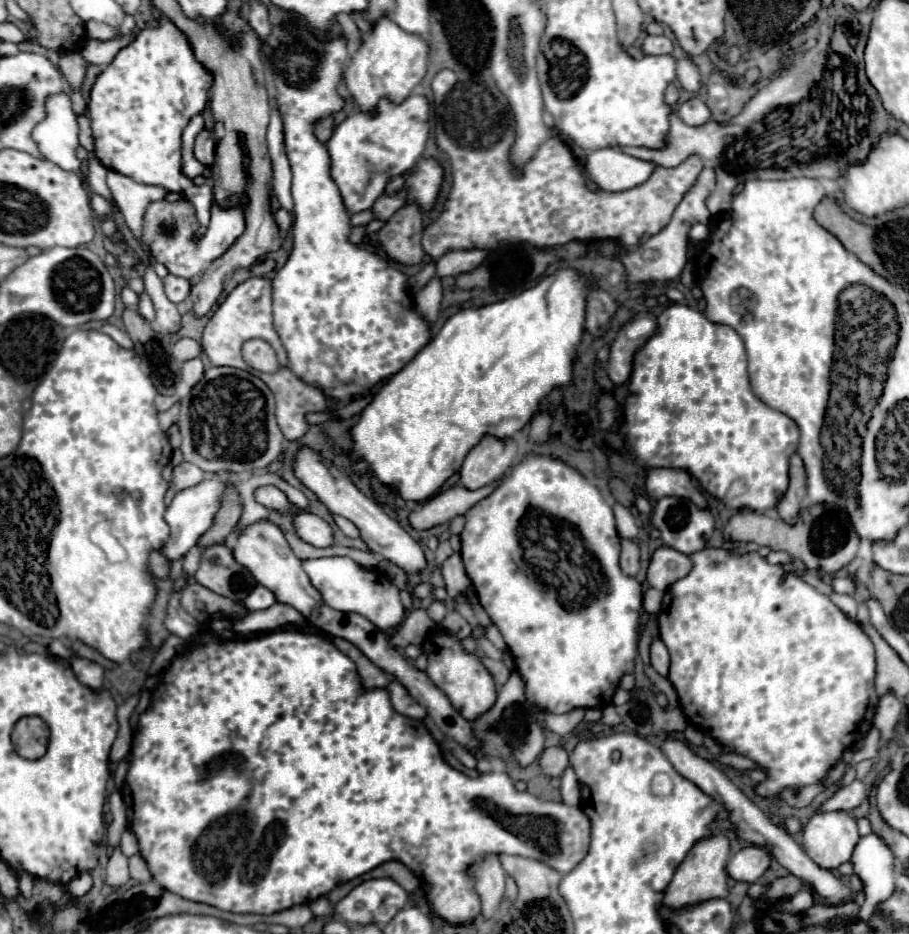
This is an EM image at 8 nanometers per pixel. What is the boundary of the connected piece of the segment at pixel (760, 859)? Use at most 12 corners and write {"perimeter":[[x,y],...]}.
{"perimeter":[[749,845],[727,863],[735,881],[755,883],[771,867],[765,847]]}

